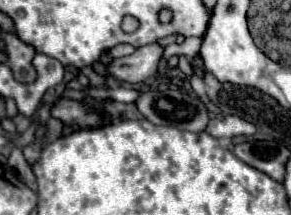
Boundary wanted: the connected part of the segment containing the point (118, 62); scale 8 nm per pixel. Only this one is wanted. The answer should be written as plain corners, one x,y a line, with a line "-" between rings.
149,44
149,46
137,48
131,56
111,60
111,64
107,66
107,72
109,72
109,76
129,82
129,84
143,82
157,74
161,52
163,52
163,48
159,44

